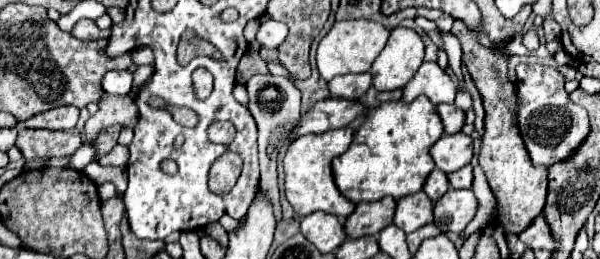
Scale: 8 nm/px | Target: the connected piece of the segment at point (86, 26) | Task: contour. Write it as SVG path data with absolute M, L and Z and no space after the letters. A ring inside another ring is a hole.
M89 19L79 20L71 31L71 34L78 39L101 39L101 37L109 37L111 29L99 29L95 25L95 21Z

